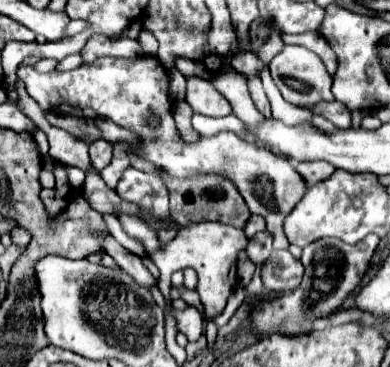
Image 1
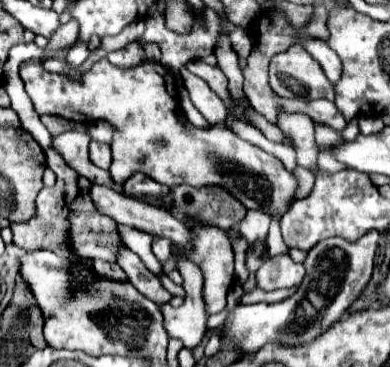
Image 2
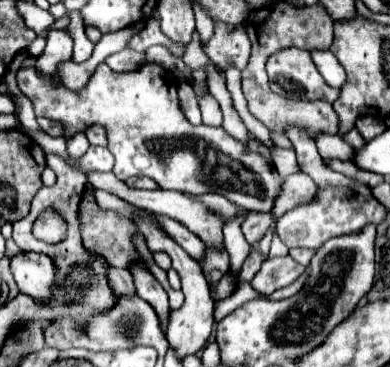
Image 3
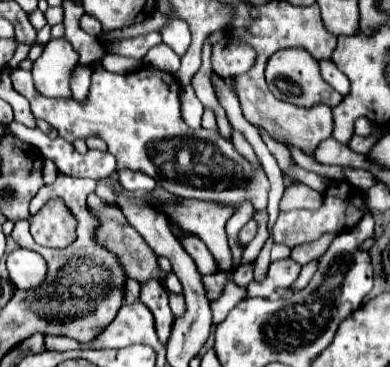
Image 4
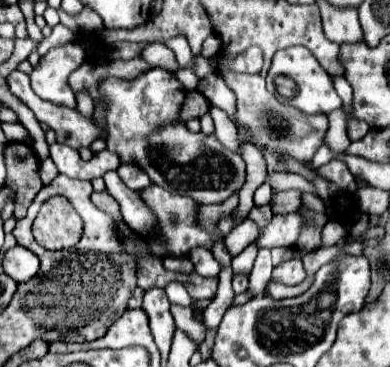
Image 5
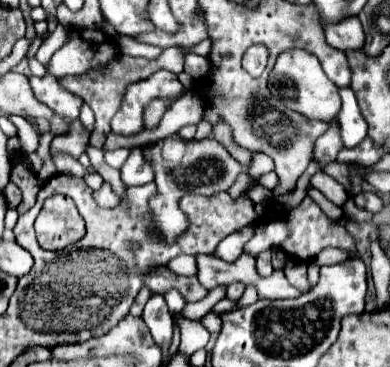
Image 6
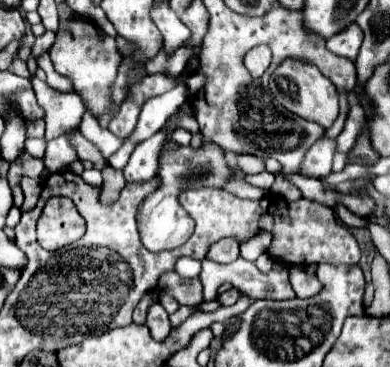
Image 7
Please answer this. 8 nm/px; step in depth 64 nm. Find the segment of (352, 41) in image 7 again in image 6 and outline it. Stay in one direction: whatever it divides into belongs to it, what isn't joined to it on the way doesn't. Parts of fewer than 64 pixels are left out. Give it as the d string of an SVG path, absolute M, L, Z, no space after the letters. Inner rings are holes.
M348 16L346 20L340 20L336 24L326 24L324 34L326 42L334 48L340 48L342 52L364 46L364 30L358 16Z

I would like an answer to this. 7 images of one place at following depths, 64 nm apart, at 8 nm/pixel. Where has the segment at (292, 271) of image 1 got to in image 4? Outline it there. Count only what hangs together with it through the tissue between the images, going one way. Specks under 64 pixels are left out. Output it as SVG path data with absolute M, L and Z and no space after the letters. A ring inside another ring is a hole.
M292 258L276 260L276 262L270 264L268 274L262 280L254 280L254 282L248 284L248 296L268 298L274 290L292 286L294 280L298 278L300 270L302 270L302 266L298 262L294 262Z

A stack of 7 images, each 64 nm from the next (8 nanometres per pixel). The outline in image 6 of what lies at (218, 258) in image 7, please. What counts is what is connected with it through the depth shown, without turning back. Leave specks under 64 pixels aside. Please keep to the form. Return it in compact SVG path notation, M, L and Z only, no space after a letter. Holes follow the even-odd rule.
M248 224L248 226L244 226L242 230L226 236L226 238L216 246L216 252L214 252L214 254L220 256L222 260L232 262L232 260L236 260L236 258L242 254L244 244L246 244L252 236L254 236L254 226Z

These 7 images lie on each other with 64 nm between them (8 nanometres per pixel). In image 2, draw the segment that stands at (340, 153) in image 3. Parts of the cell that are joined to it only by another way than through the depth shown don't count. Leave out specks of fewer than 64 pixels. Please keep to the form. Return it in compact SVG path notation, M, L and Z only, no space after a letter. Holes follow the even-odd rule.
M316 124L316 142L318 142L318 146L322 146L322 148L332 148L332 146L340 144L340 140L342 140L342 138L340 138L340 134L338 134L334 128Z

